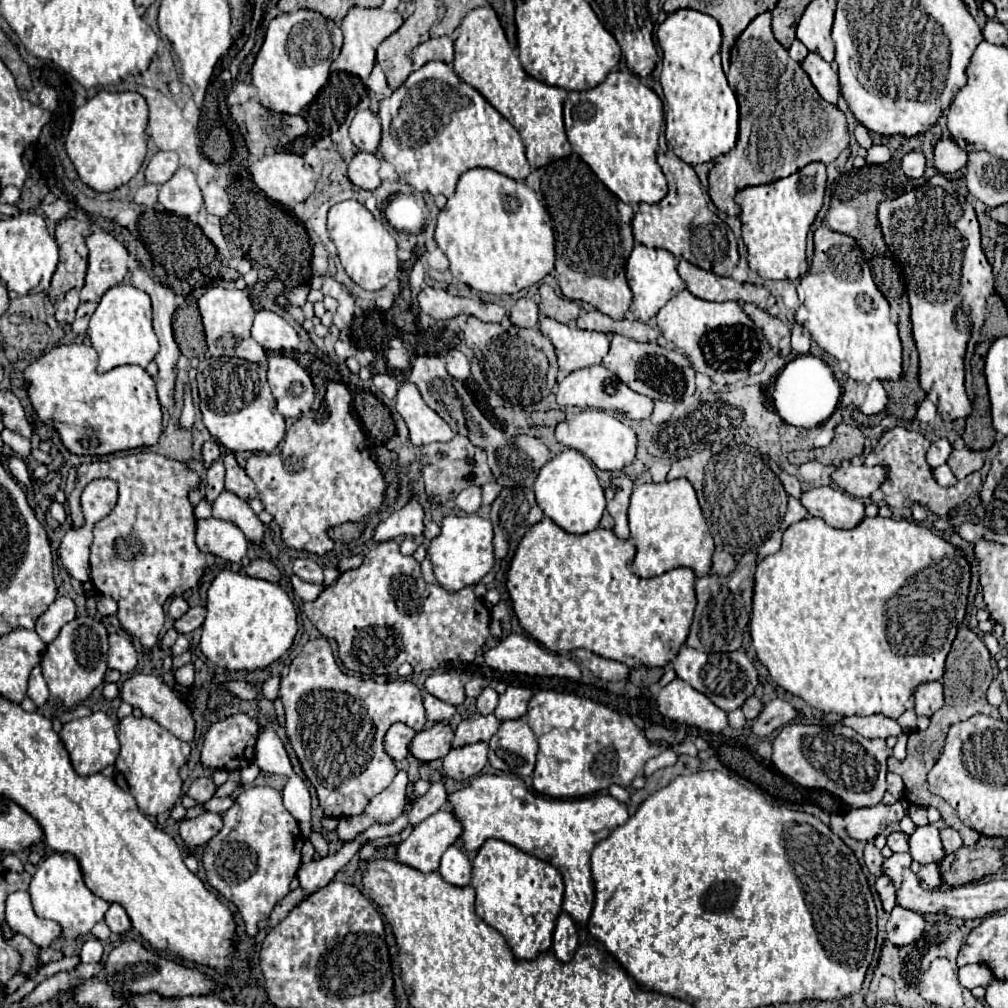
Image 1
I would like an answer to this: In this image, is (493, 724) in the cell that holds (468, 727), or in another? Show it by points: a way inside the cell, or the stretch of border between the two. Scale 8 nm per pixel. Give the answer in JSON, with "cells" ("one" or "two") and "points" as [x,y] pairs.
{"cells":"one","points":[[481,724]]}

